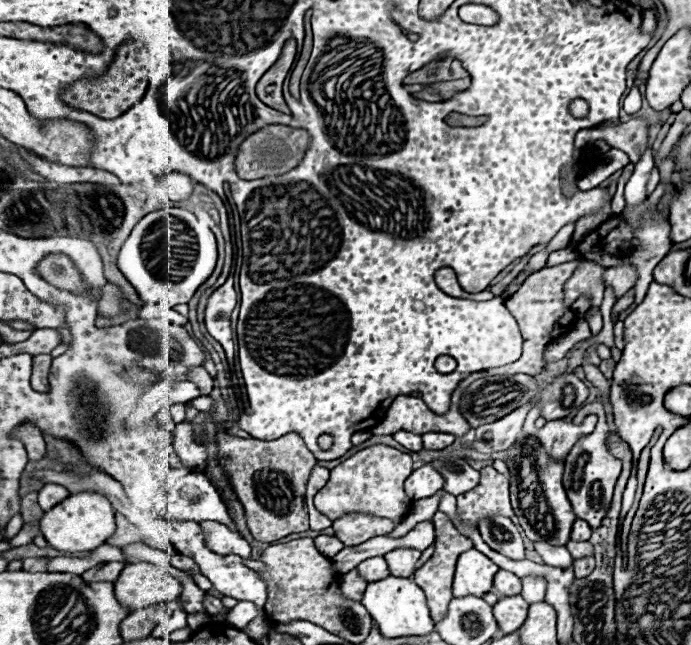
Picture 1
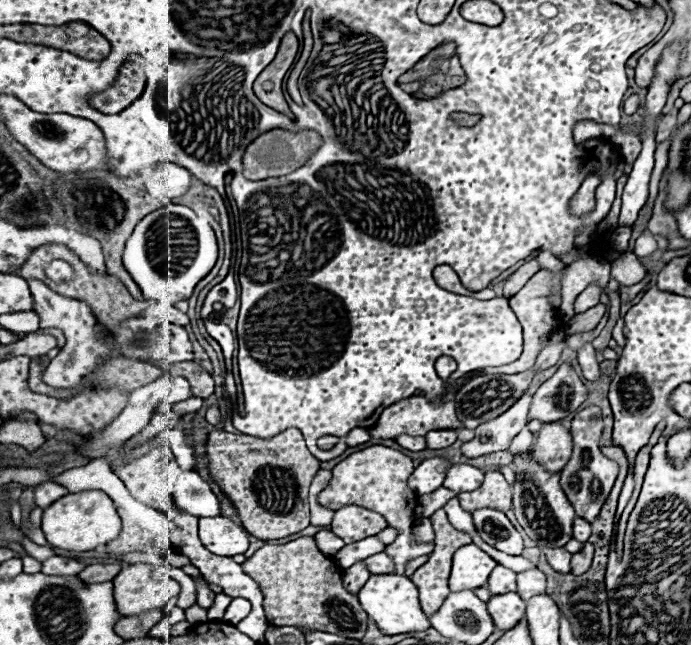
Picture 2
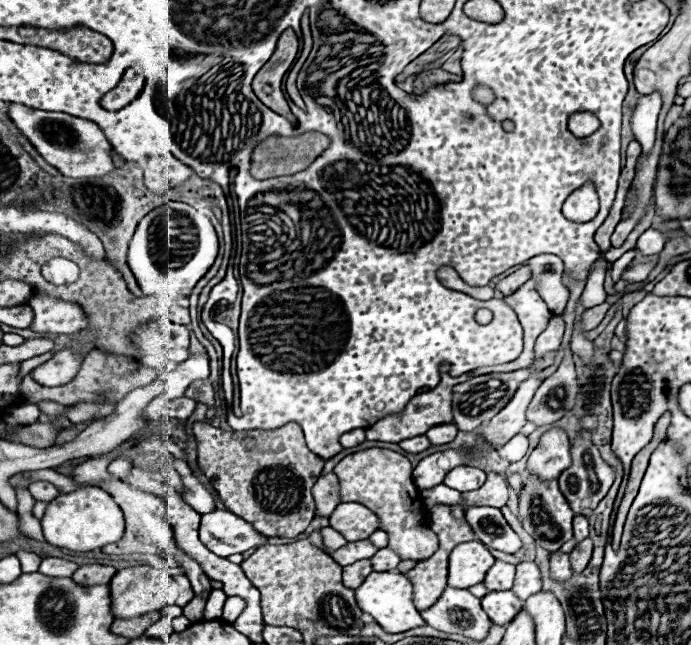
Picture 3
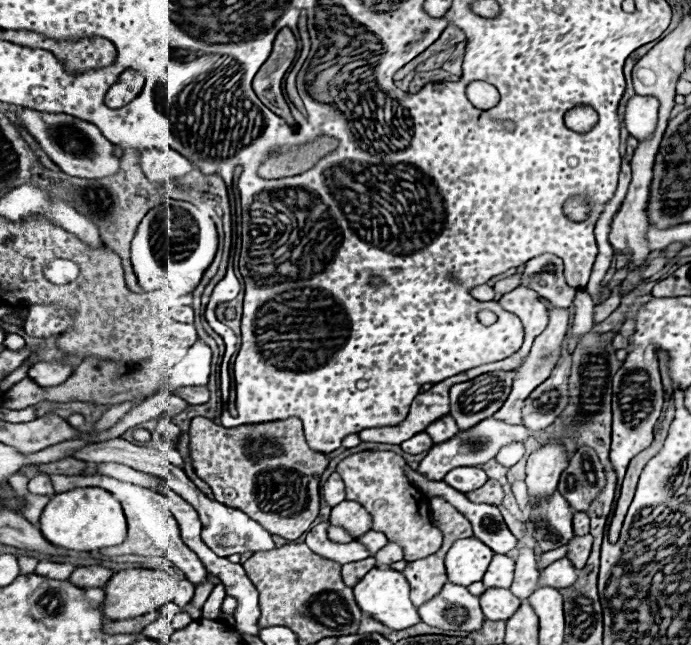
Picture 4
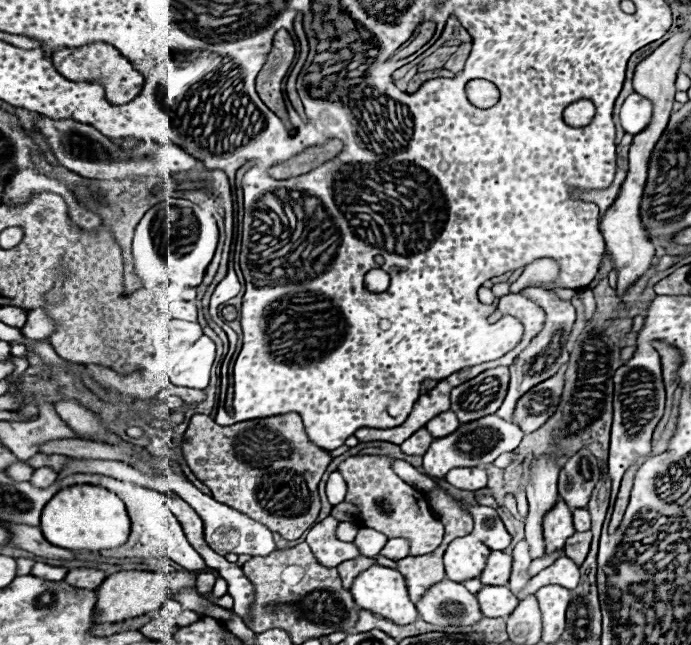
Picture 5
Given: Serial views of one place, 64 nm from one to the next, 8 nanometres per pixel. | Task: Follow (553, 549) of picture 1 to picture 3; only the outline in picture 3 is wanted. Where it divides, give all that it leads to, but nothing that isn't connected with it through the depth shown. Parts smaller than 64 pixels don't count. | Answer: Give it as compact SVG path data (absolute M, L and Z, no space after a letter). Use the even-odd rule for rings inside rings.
M554 554L550 558L550 578L556 582L566 582L566 578L572 578L574 570L570 568L568 554Z

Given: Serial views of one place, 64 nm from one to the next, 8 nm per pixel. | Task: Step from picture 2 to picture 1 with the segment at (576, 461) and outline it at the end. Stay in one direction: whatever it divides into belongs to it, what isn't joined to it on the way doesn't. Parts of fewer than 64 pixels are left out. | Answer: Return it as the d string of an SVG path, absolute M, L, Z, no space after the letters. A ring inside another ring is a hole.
M592 402L586 404L578 410L578 414L574 416L574 424L580 424L588 414L596 414L598 416L598 424L594 428L594 432L584 434L578 438L576 446L570 450L570 454L566 456L564 462L564 488L568 494L568 500L574 506L574 512L578 518L584 518L592 528L598 528L602 518L606 516L606 510L612 502L612 492L614 492L614 484L620 476L622 470L622 462L618 458L614 458L608 448L606 448L606 438L608 438L608 424L604 418L604 406L602 402Z

